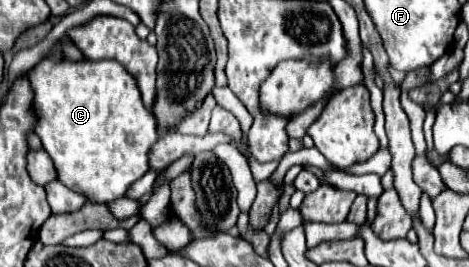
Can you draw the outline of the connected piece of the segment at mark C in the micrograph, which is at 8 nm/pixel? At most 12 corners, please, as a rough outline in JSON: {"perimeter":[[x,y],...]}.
{"perimeter":[[116,61],[28,75],[58,179],[126,195],[160,139]]}

